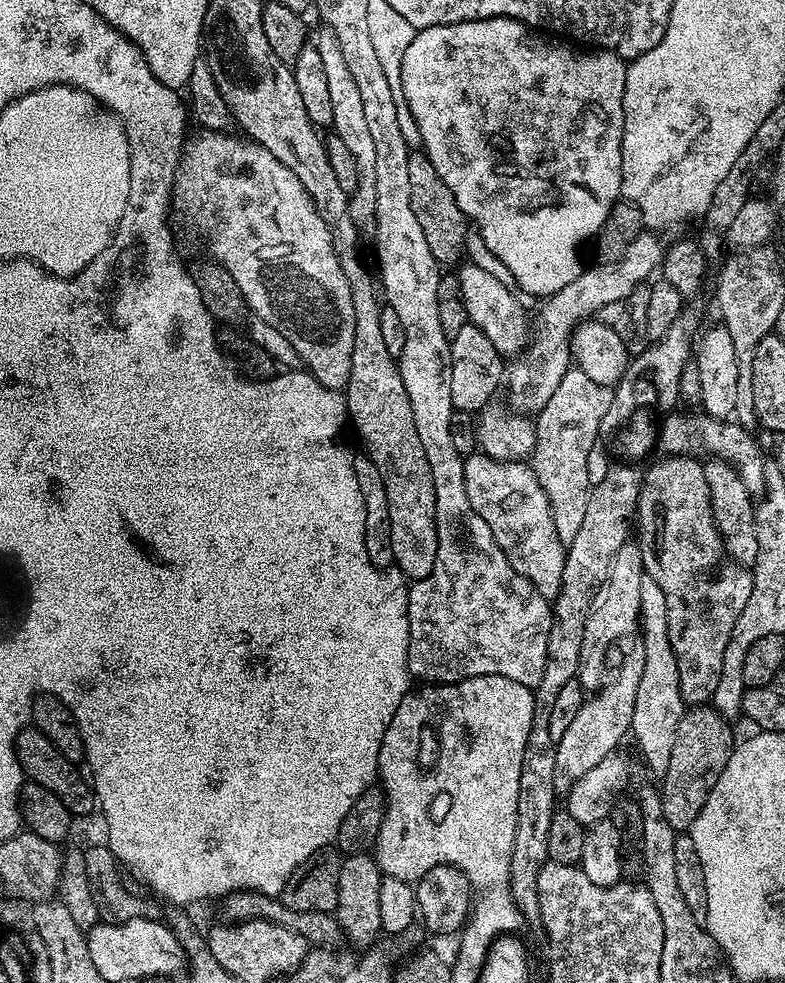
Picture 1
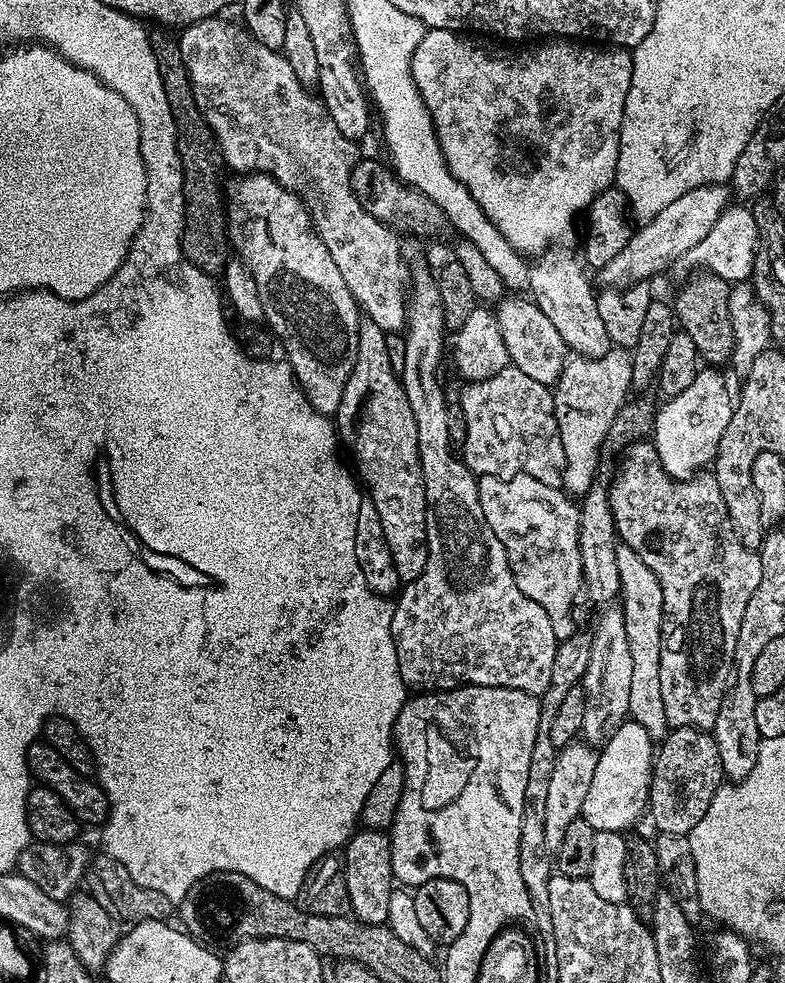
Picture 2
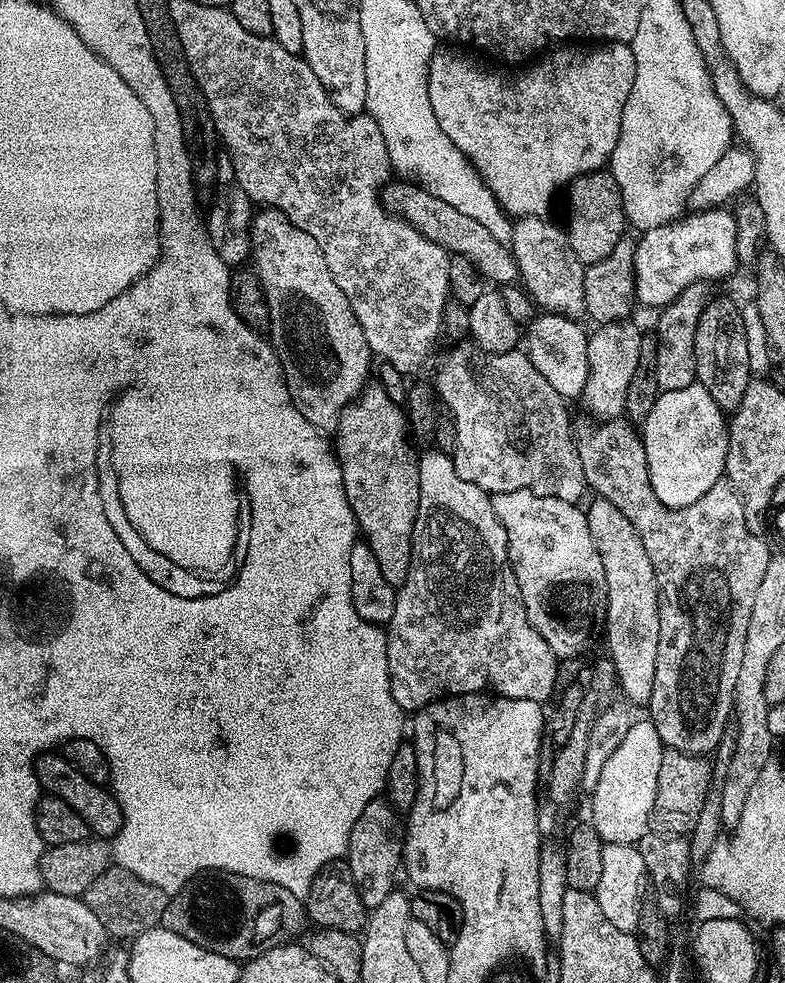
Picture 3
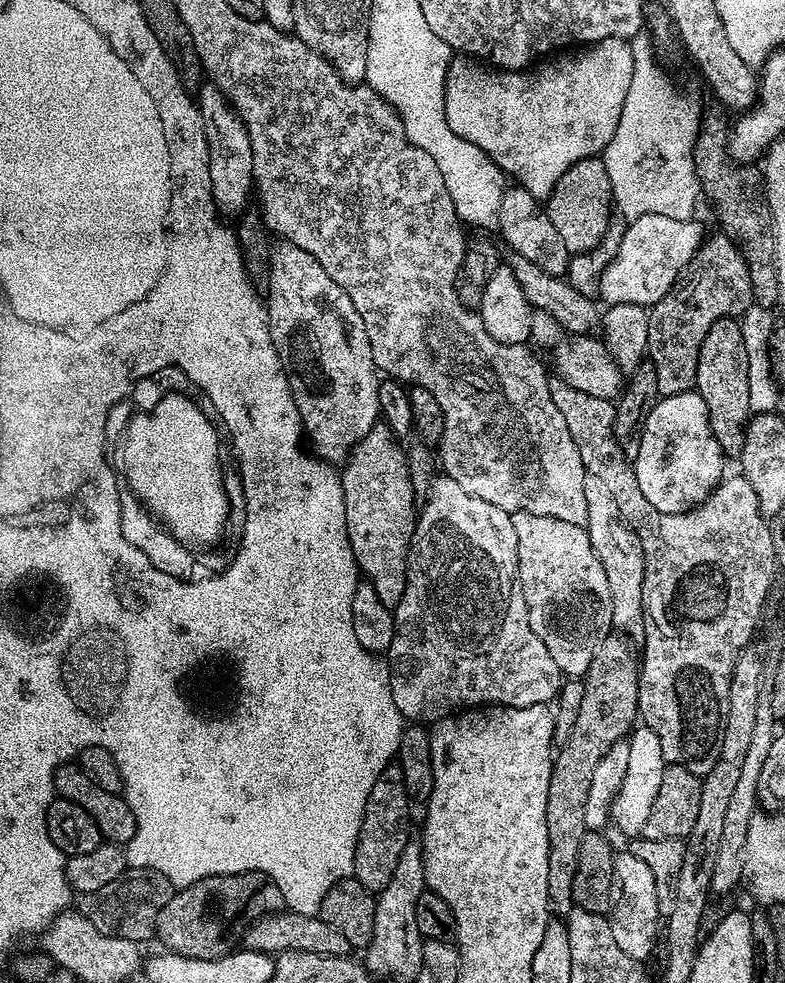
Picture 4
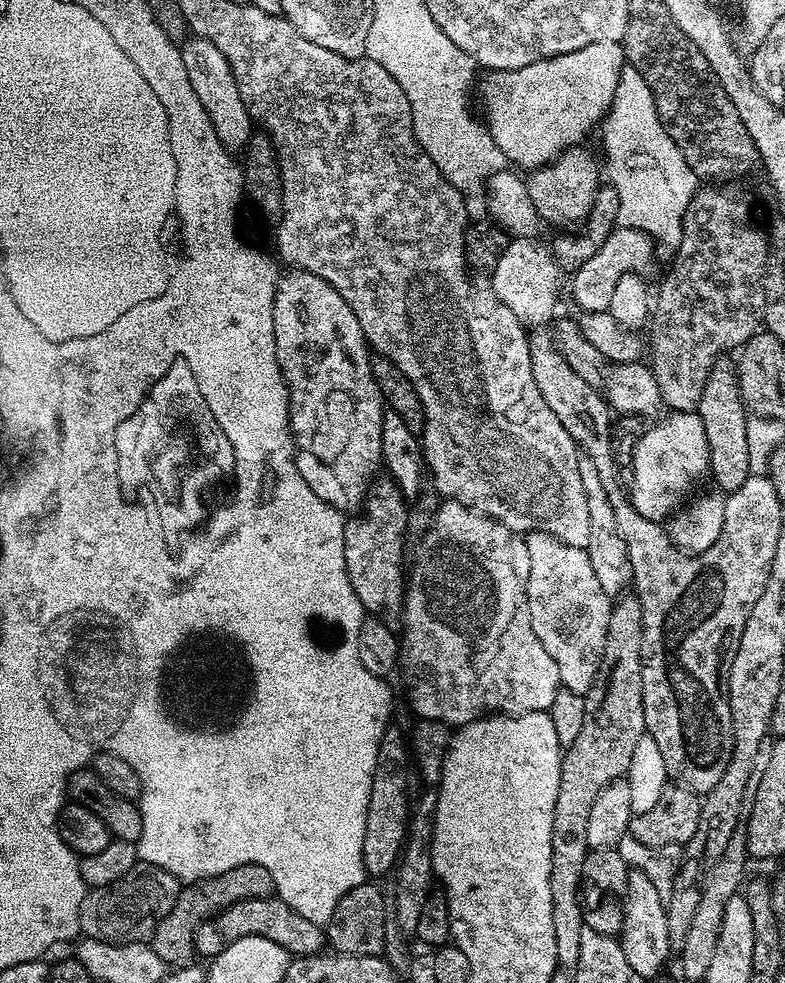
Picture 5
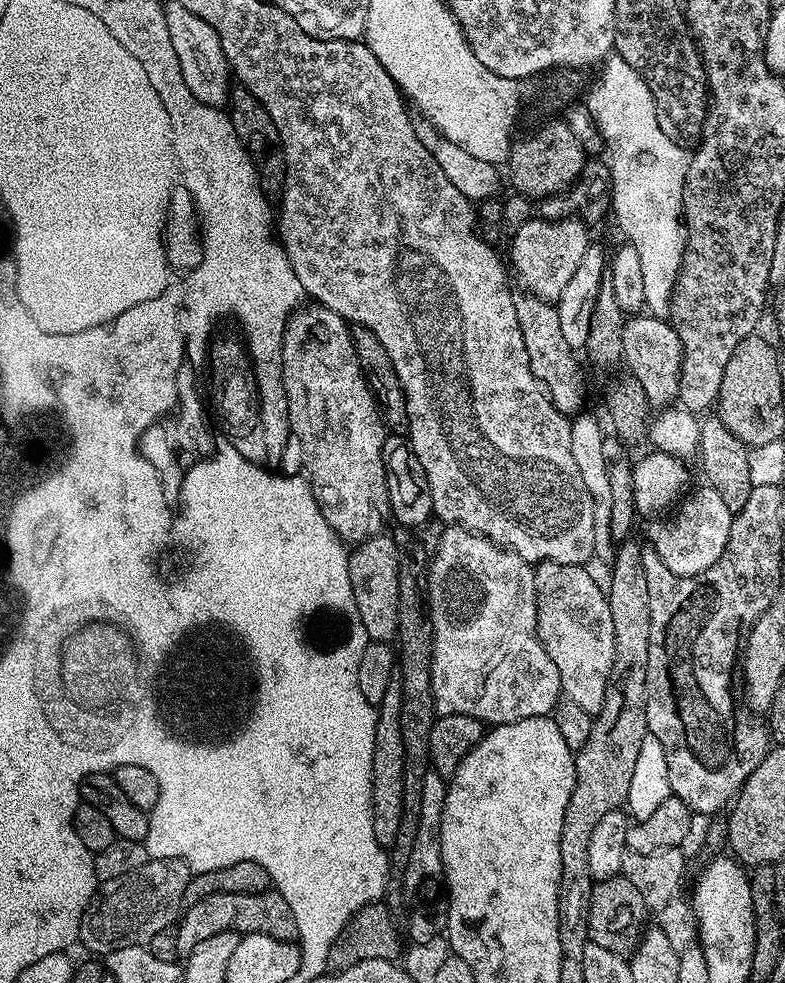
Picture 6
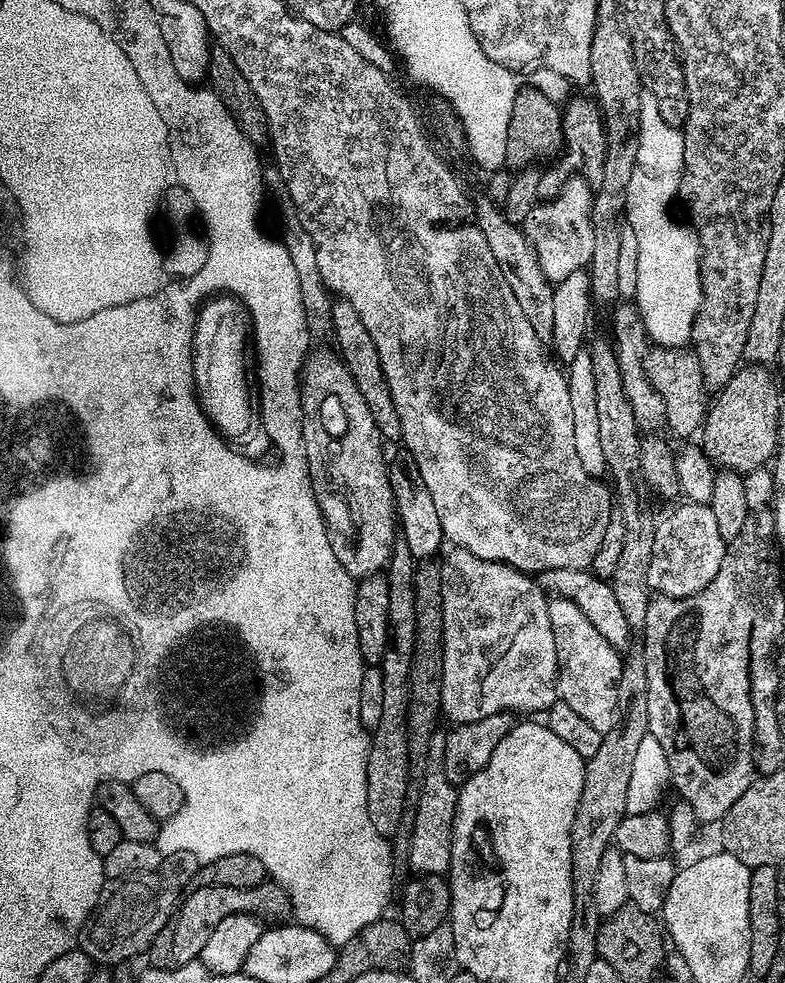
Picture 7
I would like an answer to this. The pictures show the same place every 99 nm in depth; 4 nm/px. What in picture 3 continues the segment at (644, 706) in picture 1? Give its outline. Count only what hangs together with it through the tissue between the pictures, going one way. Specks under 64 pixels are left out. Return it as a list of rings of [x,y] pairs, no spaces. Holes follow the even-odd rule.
[[[599,498],[593,499],[592,505],[587,505],[586,515],[590,526],[590,538],[594,538],[594,546],[598,558],[602,558],[602,570],[606,570],[606,590],[608,601],[604,611],[602,632],[608,635],[608,652],[616,666],[616,678],[619,691],[624,692],[623,699],[629,705],[647,705],[654,688],[654,662],[658,662],[658,634],[660,633],[660,591],[654,574],[654,566],[646,555],[646,546],[642,546],[642,538],[638,538],[638,530],[630,526],[630,518],[614,506],[614,502],[606,502]]]

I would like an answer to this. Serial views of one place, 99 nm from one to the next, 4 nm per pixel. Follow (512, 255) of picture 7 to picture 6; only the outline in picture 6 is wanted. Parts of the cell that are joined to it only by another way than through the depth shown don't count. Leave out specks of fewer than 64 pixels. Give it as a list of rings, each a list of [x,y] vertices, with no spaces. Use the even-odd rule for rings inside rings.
[[[527,290],[521,293],[514,295],[514,310],[518,314],[518,326],[522,326],[522,342],[526,342],[526,358],[530,358],[530,370],[552,399],[552,405],[563,416],[571,418],[585,407],[584,372],[576,361],[577,353],[566,343],[562,334],[555,303],[538,298]]]

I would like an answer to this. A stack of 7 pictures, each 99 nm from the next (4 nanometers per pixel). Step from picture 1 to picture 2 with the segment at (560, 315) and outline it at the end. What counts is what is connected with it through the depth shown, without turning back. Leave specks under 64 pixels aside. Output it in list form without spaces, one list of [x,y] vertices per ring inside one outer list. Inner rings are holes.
[[[727,183],[703,184],[670,202],[662,214],[658,214],[652,220],[645,220],[633,231],[626,246],[606,266],[598,270],[601,285],[604,286],[627,286],[651,281],[651,276],[656,276],[663,270],[666,264],[672,263],[679,256],[685,257],[687,252],[706,234],[710,234],[710,226],[718,222],[718,218],[729,207],[730,188]]]

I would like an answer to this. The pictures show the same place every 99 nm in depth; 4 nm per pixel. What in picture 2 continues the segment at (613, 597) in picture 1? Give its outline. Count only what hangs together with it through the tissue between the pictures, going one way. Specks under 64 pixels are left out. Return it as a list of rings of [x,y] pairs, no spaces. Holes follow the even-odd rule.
[[[616,606],[605,607],[601,612],[604,613],[601,614],[596,629],[591,629],[590,632],[590,663],[586,666],[586,674],[582,681],[588,699],[582,736],[593,746],[605,744],[624,725],[624,721],[629,719],[630,681],[634,671],[623,612]]]

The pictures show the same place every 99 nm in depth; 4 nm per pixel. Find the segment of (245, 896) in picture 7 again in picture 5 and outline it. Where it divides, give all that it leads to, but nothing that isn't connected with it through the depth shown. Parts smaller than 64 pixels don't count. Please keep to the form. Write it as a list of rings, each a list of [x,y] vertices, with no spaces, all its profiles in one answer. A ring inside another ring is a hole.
[[[275,895],[234,902],[209,920],[203,920],[196,928],[194,948],[199,955],[201,952],[206,958],[213,958],[222,954],[232,942],[238,942],[240,938],[250,935],[260,935],[278,943],[292,958],[314,956],[323,953],[326,948],[325,929],[310,922],[310,918],[302,918],[298,910],[286,906],[286,902],[282,902]]]

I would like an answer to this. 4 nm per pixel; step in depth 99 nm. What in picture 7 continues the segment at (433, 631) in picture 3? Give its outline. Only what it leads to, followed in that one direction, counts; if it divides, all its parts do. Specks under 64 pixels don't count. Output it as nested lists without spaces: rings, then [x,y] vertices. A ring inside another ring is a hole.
[[[453,547],[452,553],[440,565],[442,580],[442,617],[445,622],[444,645],[442,646],[442,690],[441,710],[445,717],[452,719],[453,725],[478,722],[478,718],[486,718],[490,714],[510,712],[513,714],[543,713],[558,699],[556,686],[556,651],[554,650],[554,634],[550,630],[550,614],[548,613],[549,597],[545,589],[529,573],[520,572],[499,560],[483,560],[470,554],[464,548]]]

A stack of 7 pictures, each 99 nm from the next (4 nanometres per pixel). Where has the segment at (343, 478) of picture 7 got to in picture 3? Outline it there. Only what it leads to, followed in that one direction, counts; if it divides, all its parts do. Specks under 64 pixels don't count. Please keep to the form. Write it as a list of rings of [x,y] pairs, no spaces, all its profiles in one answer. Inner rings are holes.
[[[265,207],[253,215],[251,259],[268,300],[272,323],[270,343],[284,368],[284,381],[290,390],[290,398],[306,422],[321,430],[331,429],[340,419],[344,407],[352,403],[369,383],[368,367],[374,363],[374,357],[368,351],[366,334],[362,334],[362,326],[358,326],[358,318],[346,294],[338,290],[338,282],[334,282],[334,274],[330,274],[330,266],[326,266],[326,258],[322,258],[322,250],[318,250],[318,242],[314,242],[306,230],[293,226],[290,218],[278,209]]]

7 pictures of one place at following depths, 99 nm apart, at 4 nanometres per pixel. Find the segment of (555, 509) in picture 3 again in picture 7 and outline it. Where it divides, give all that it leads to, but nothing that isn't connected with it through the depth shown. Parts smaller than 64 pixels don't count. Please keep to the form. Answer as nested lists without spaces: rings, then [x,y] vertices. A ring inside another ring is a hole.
[[[557,595],[549,599],[548,613],[550,630],[554,634],[556,686],[559,699],[564,700],[566,706],[572,707],[581,718],[586,718],[586,722],[590,722],[594,730],[598,730],[601,734],[606,733],[618,723],[618,682],[624,669],[621,653],[610,642],[606,642],[606,638],[602,638],[598,626],[594,626],[594,622],[590,622],[590,618],[586,618],[586,614],[567,596]]]

